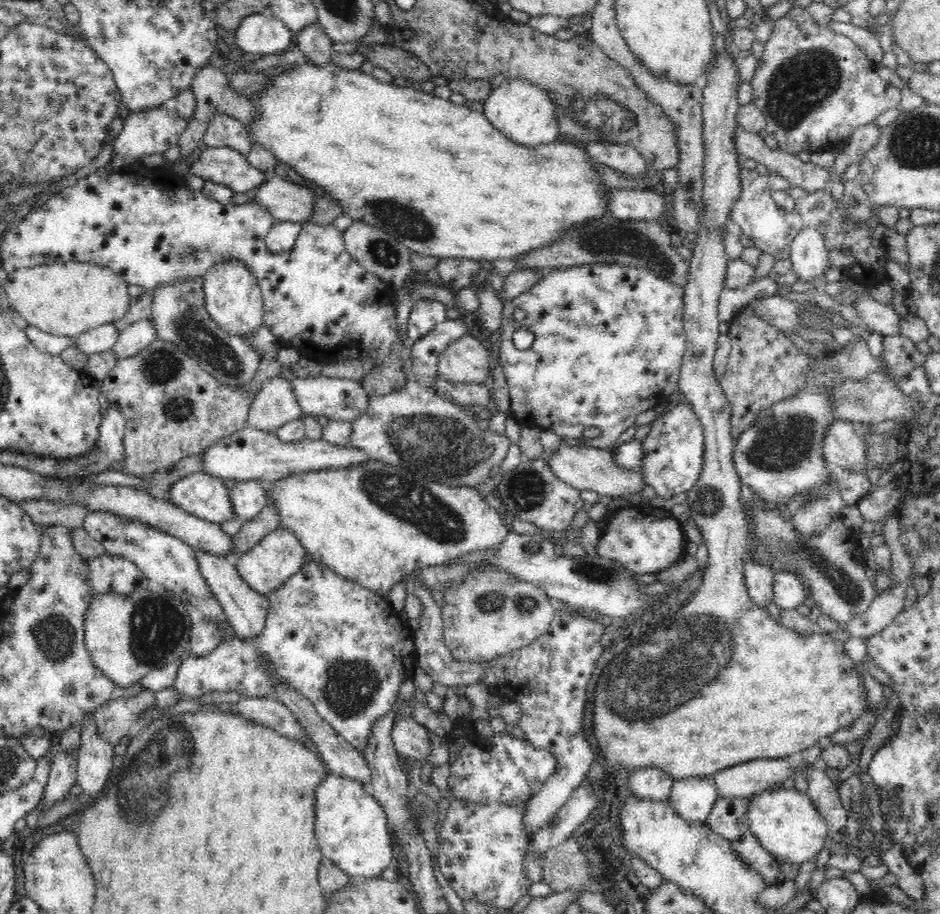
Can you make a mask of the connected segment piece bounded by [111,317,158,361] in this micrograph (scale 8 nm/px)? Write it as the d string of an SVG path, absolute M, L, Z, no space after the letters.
M142 318L130 324L128 328L124 328L119 332L116 344L111 348L116 355L116 359L127 360L133 358L158 338L157 330L153 325L153 321L149 318Z

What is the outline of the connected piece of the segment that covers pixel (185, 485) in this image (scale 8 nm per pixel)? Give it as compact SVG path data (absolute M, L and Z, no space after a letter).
M192 472L170 486L168 500L186 513L212 523L237 519L230 490L220 477Z

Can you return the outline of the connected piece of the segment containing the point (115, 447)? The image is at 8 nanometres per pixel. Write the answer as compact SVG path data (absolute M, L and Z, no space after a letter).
M113 405L102 416L100 424L100 436L96 441L95 449L74 460L56 462L56 478L70 480L74 477L88 479L104 472L114 470L114 464L124 465L124 432L126 419Z

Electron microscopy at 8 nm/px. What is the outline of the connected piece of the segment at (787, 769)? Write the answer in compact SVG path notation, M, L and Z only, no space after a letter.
M758 759L724 768L712 775L718 798L746 798L794 775L794 759Z

